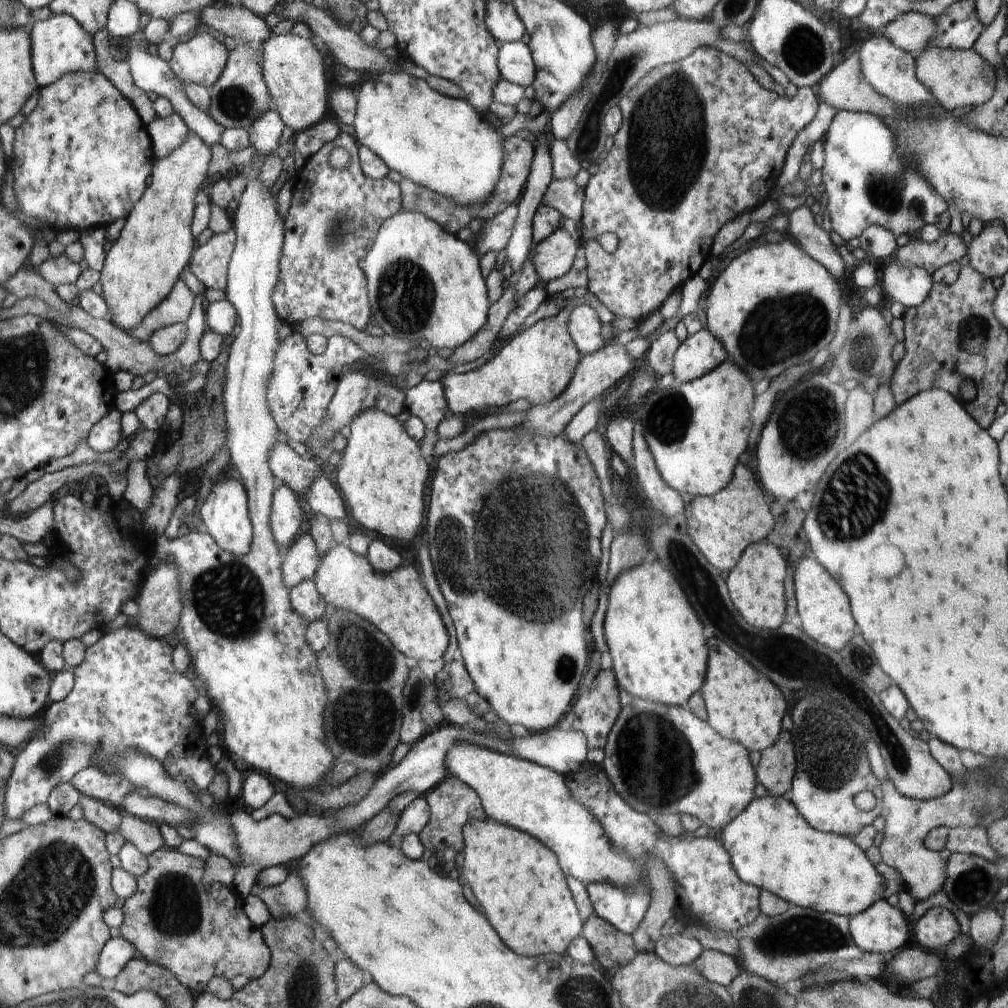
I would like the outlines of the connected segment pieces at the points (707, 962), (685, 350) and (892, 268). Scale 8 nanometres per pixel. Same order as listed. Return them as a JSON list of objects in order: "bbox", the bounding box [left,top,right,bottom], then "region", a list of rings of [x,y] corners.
[{"bbox":[693,949,742,988],"region":[[[704,949],[693,964],[706,980],[727,988],[742,969],[733,957],[713,949]]]},{"bbox":[673,329,729,383],"region":[[[707,329],[689,335],[673,356],[673,375],[679,383],[687,383],[712,372],[729,359],[723,344]]]},{"bbox":[881,261,933,307],"region":[[[894,261],[884,268],[881,284],[892,300],[904,307],[917,307],[927,299],[933,281],[925,268],[907,267]]]}]

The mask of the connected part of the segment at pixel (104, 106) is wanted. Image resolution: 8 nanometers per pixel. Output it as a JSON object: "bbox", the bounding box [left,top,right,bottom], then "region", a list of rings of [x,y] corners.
{"bbox":[12,71,154,232],"region":[[[98,71],[91,73],[70,73],[61,76],[54,84],[48,87],[40,88],[39,104],[27,117],[26,121],[20,128],[16,128],[16,136],[14,138],[14,162],[12,162],[12,174],[14,174],[14,190],[16,196],[20,200],[22,212],[30,218],[36,220],[36,228],[53,228],[63,232],[70,227],[84,232],[86,229],[98,226],[107,226],[118,218],[126,218],[132,210],[132,206],[138,202],[138,199],[146,190],[146,178],[150,176],[150,168],[152,168],[152,160],[154,160],[154,152],[152,152],[153,144],[150,144],[149,128],[142,124],[142,120],[138,118],[136,110],[132,108],[132,104],[126,100],[123,94],[108,81],[108,78]]]}

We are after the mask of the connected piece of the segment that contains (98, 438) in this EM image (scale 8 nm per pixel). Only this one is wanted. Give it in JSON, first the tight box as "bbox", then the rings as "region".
{"bbox":[88,411,121,452],"region":[[[110,411],[90,431],[88,445],[94,452],[108,452],[116,447],[121,438],[121,412]]]}

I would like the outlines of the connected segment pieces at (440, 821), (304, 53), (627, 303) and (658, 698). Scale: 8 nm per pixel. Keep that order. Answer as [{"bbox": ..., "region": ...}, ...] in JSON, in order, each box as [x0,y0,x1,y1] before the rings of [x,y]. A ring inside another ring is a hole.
[{"bbox":[418,776,488,858],"region":[[[446,776],[432,790],[429,790],[424,798],[428,803],[430,814],[428,824],[418,835],[424,848],[435,854],[440,850],[444,851],[448,847],[452,847],[460,858],[462,850],[465,850],[465,824],[472,819],[483,821],[488,818],[478,793],[458,777]]]},{"bbox":[260,32,328,134],"region":[[[291,32],[272,34],[260,44],[260,50],[264,58],[263,76],[273,107],[280,113],[285,125],[293,128],[297,134],[320,123],[326,114],[328,84],[324,72],[324,58],[316,50],[310,37],[301,37]]]},{"bbox":[581,47,819,322],"region":[[[700,47],[697,48],[690,56],[687,56],[685,59],[675,63],[668,63],[652,70],[648,71],[648,74],[638,82],[638,84],[630,90],[630,92],[623,96],[620,99],[618,106],[620,107],[622,113],[622,122],[620,128],[615,132],[615,141],[612,148],[609,150],[608,154],[605,157],[601,157],[598,161],[599,170],[596,174],[591,175],[588,185],[584,188],[585,197],[583,200],[583,213],[581,221],[585,224],[585,235],[587,236],[587,243],[585,246],[585,257],[587,258],[587,275],[589,276],[589,281],[586,286],[586,290],[594,294],[595,298],[600,300],[615,316],[623,317],[627,316],[630,318],[636,318],[640,322],[643,321],[648,314],[652,314],[654,310],[658,310],[662,304],[664,304],[664,300],[672,294],[672,290],[676,290],[676,286],[684,285],[686,280],[692,278],[694,275],[698,273],[701,266],[705,263],[705,261],[712,255],[712,245],[715,239],[715,236],[718,234],[719,228],[722,228],[724,223],[728,221],[734,220],[737,216],[740,216],[743,212],[750,211],[756,206],[760,205],[768,198],[774,198],[777,194],[778,188],[778,179],[780,178],[780,173],[782,172],[788,149],[790,145],[794,142],[798,133],[814,118],[816,114],[819,102],[816,94],[810,87],[800,87],[797,88],[798,93],[796,97],[791,98],[782,98],[779,96],[776,91],[768,90],[764,88],[758,80],[756,80],[755,76],[748,70],[748,67],[743,62],[736,60],[733,56],[728,56],[726,53],[715,49],[714,47]],[[606,232],[614,232],[618,238],[620,238],[620,245],[618,249],[614,253],[608,253],[602,246],[596,241],[596,238],[601,234],[606,234]]]},{"bbox":[604,557,708,708],"region":[[[648,557],[642,564],[624,572],[609,589],[610,604],[604,620],[606,644],[614,660],[614,672],[618,672],[618,684],[632,696],[655,703],[686,708],[690,694],[702,688],[708,662],[708,646],[702,634],[702,622],[680,588],[677,577],[659,563],[656,558]]]}]

